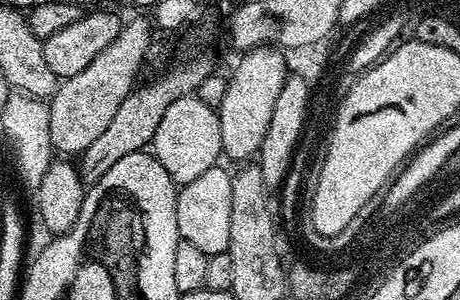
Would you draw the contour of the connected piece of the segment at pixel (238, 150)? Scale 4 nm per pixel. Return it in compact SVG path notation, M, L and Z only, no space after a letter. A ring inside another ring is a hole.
M257 46L255 50L245 51L239 58L242 59L234 70L234 78L232 74L228 81L228 92L224 92L224 100L216 108L220 120L222 152L227 159L230 157L232 161L238 162L234 164L253 159L264 144L264 135L268 133L272 111L280 97L280 88L284 88L288 77L287 55L276 46Z

